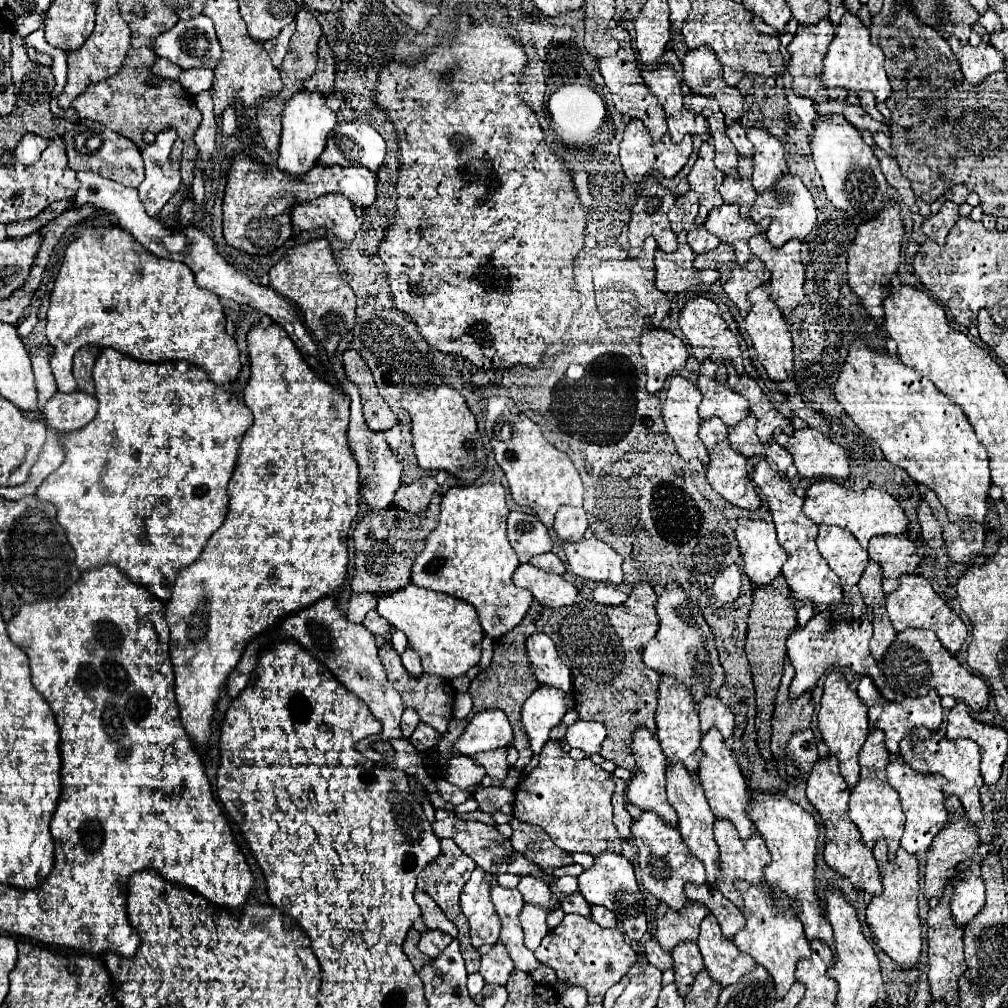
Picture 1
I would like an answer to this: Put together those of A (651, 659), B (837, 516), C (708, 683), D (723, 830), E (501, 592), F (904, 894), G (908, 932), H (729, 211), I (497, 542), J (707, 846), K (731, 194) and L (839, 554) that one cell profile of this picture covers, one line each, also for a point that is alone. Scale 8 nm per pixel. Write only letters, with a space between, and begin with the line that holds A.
A C
B
D
E I
F G
H
J
K
L

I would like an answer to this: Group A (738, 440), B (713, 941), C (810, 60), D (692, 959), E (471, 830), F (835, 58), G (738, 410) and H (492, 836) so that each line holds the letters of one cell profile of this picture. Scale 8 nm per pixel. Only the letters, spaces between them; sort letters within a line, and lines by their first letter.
A
B
C
D
E H
F
G

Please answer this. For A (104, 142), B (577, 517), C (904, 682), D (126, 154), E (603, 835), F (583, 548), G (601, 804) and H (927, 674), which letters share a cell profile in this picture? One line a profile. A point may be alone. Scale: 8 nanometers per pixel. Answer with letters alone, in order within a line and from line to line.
A D
B
C H
E G
F

